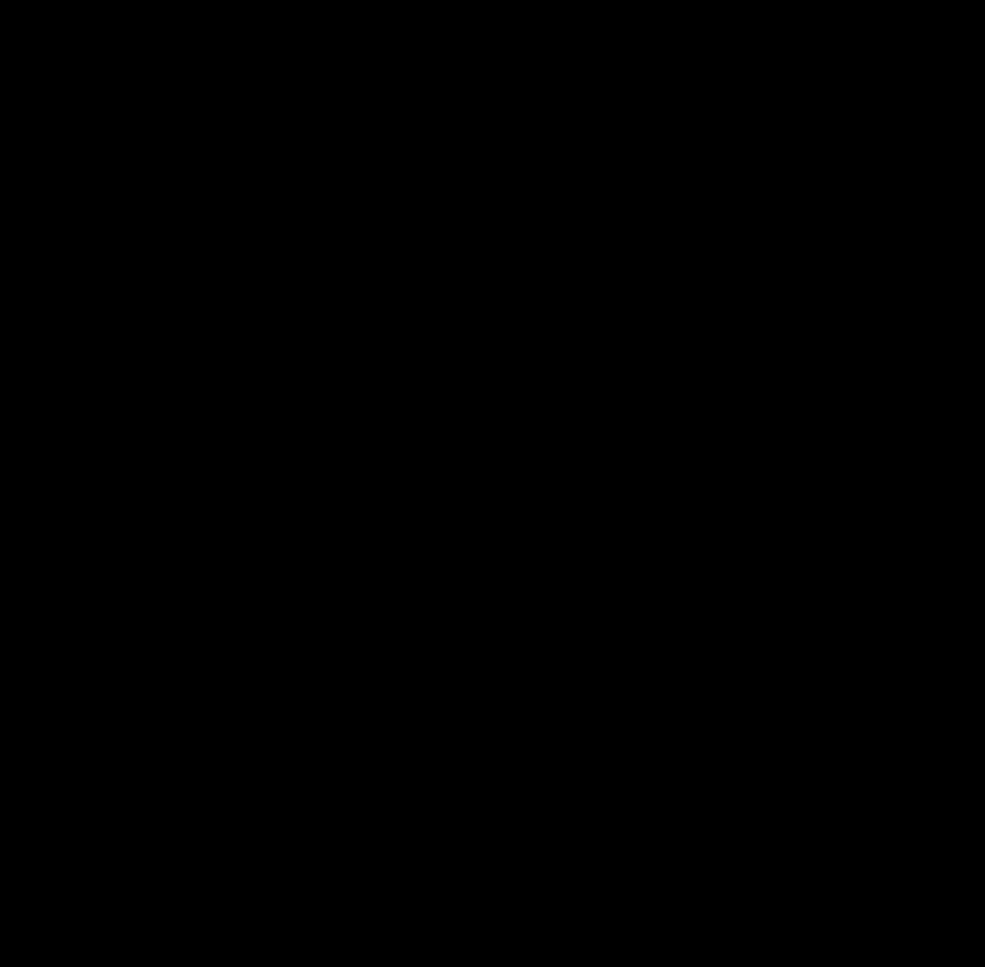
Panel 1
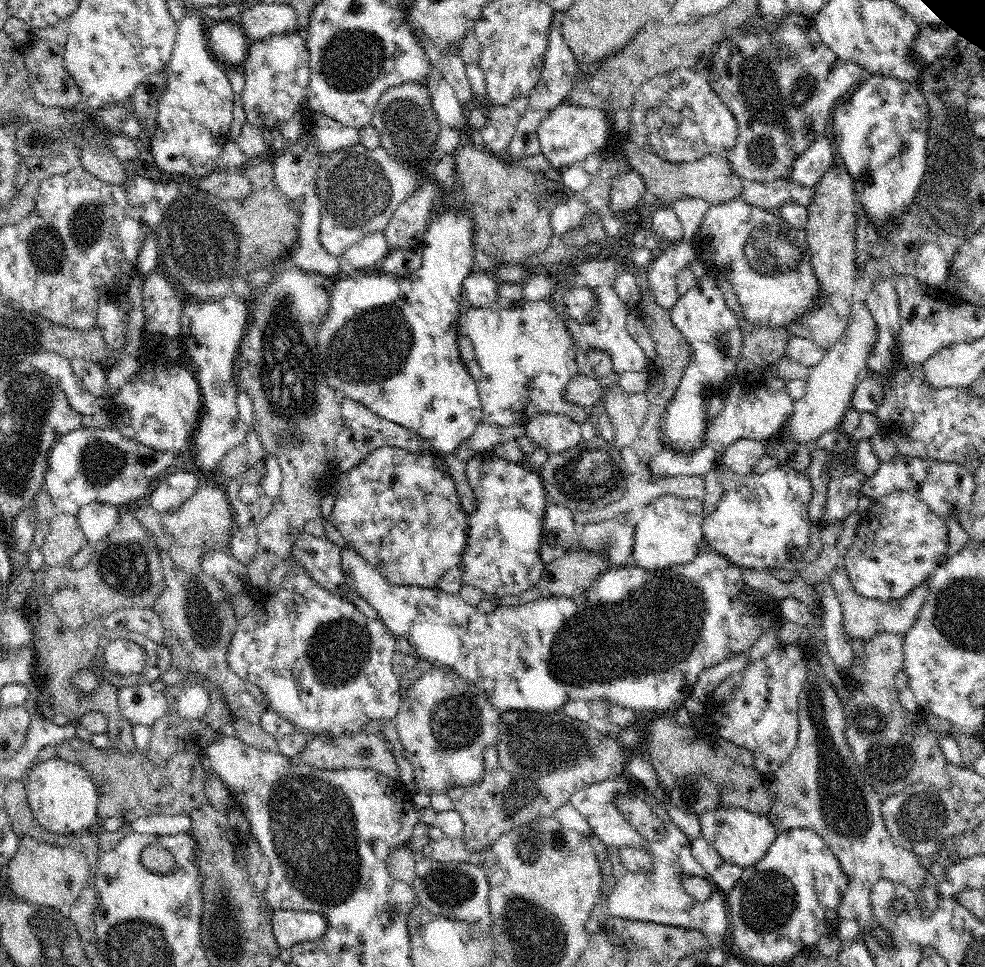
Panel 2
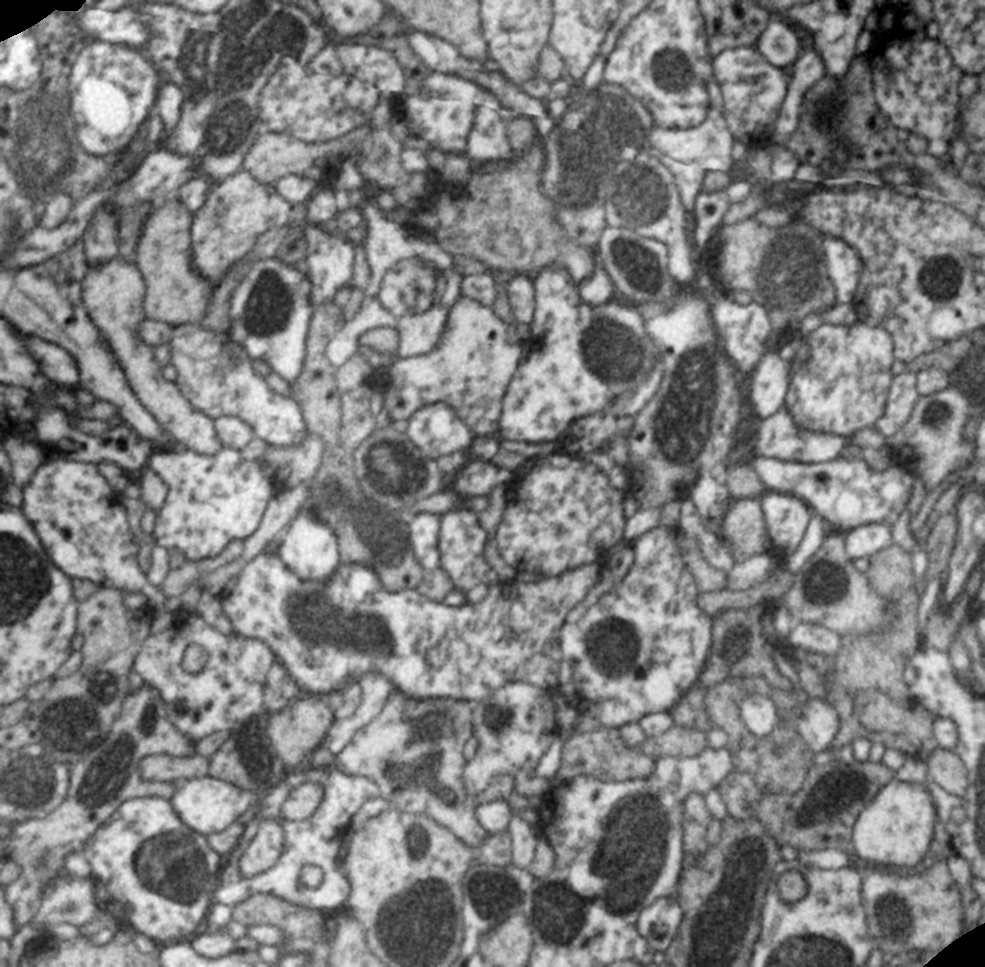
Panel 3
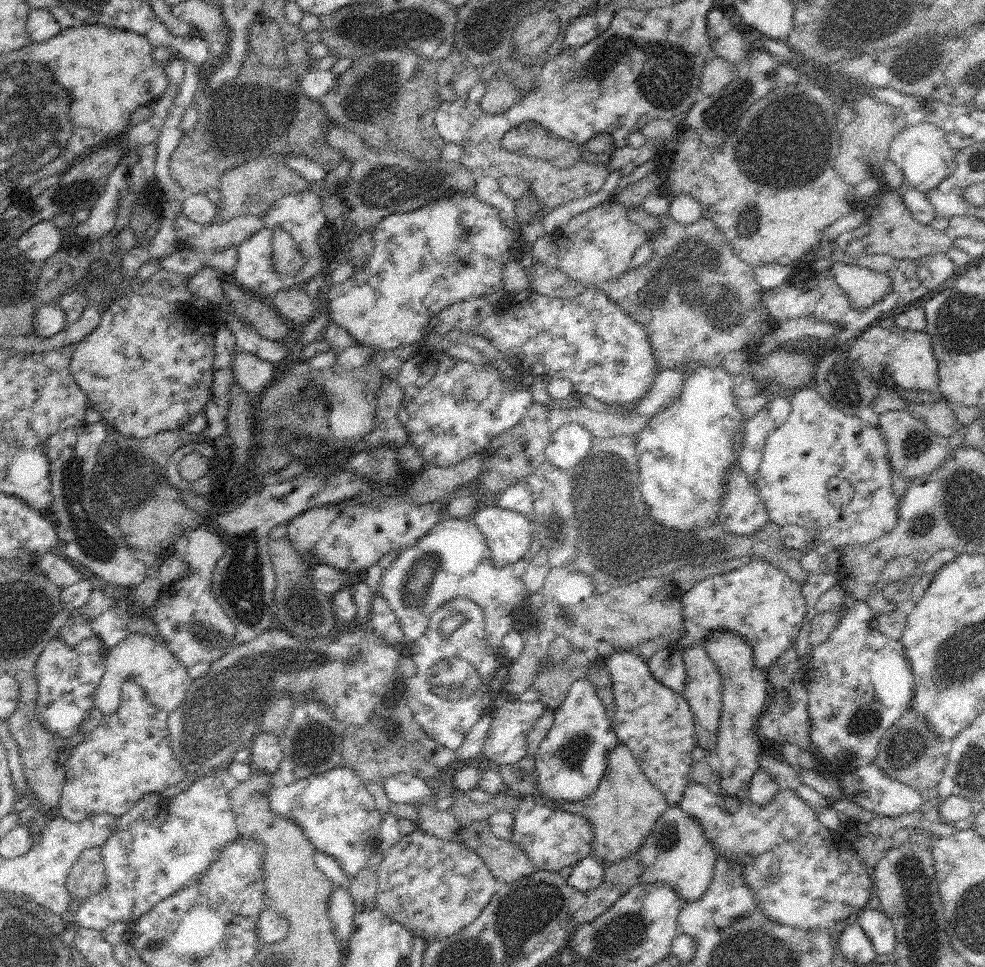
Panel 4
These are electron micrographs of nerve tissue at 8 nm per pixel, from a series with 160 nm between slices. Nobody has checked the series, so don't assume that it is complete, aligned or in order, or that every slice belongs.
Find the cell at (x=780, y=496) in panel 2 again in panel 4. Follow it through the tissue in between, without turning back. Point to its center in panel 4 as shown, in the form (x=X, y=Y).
(x=760, y=603)

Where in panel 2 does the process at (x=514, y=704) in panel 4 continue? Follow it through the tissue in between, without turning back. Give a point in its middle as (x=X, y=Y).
(x=661, y=273)

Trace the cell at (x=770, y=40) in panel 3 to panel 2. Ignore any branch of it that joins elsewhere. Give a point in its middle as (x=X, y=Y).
(x=261, y=19)

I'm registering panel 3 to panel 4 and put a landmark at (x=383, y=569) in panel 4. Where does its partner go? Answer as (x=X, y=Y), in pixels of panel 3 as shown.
(x=534, y=351)

